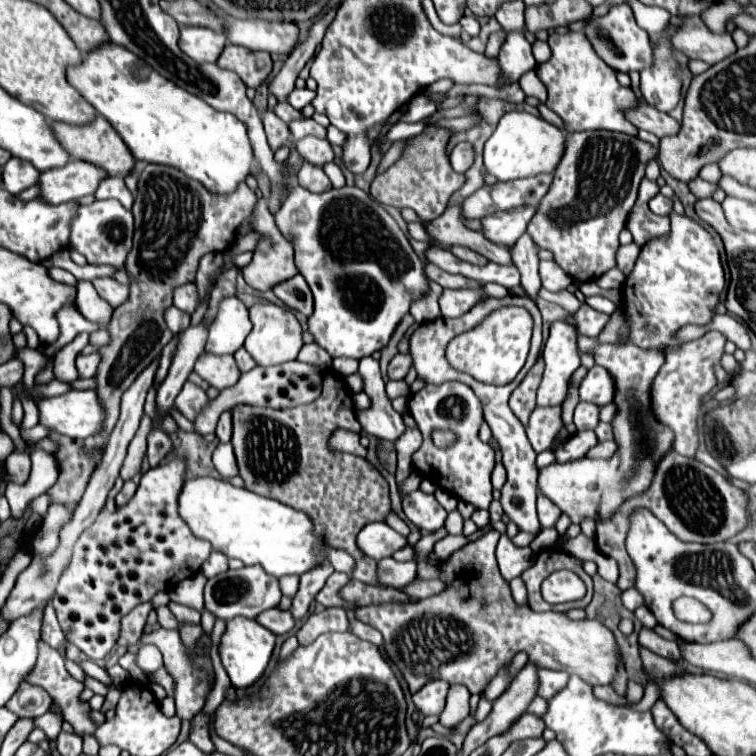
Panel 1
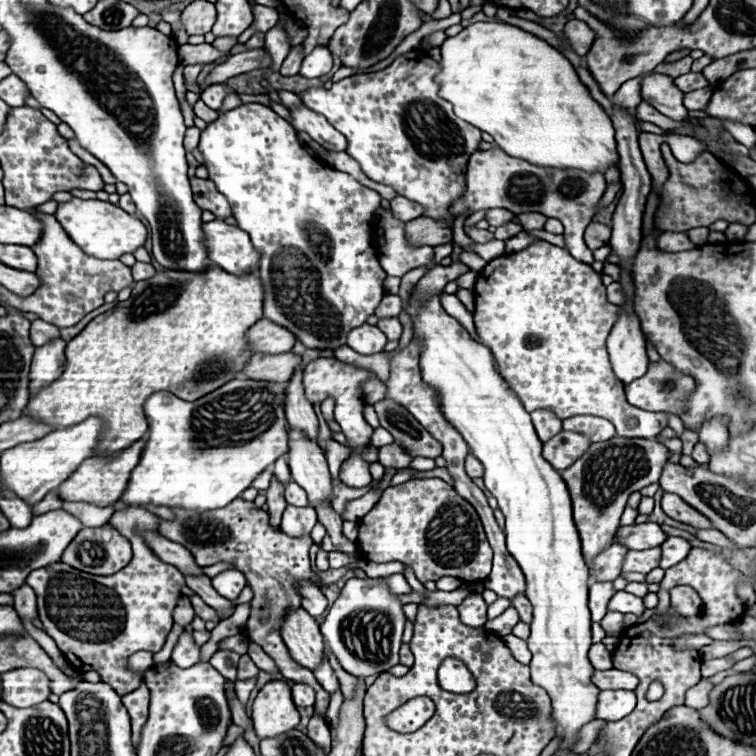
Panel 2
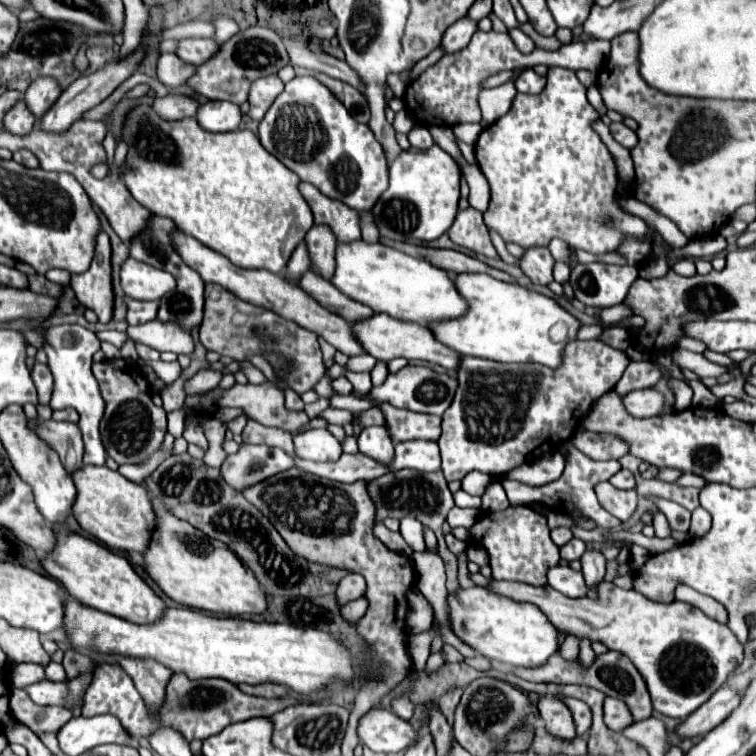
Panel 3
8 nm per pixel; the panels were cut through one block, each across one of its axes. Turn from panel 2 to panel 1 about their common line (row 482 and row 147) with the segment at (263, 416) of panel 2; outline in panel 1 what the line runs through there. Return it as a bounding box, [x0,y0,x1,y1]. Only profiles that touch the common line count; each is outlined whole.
[66,42,254,194]

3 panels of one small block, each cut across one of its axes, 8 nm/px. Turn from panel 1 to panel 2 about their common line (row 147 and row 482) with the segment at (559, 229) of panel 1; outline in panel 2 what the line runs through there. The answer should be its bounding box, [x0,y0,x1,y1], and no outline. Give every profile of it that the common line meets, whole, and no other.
[560,436,668,564]

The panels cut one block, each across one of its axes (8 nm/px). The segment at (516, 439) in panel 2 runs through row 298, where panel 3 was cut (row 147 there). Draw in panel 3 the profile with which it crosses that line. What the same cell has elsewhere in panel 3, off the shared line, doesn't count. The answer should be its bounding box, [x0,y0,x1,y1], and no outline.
[372,146,460,240]

